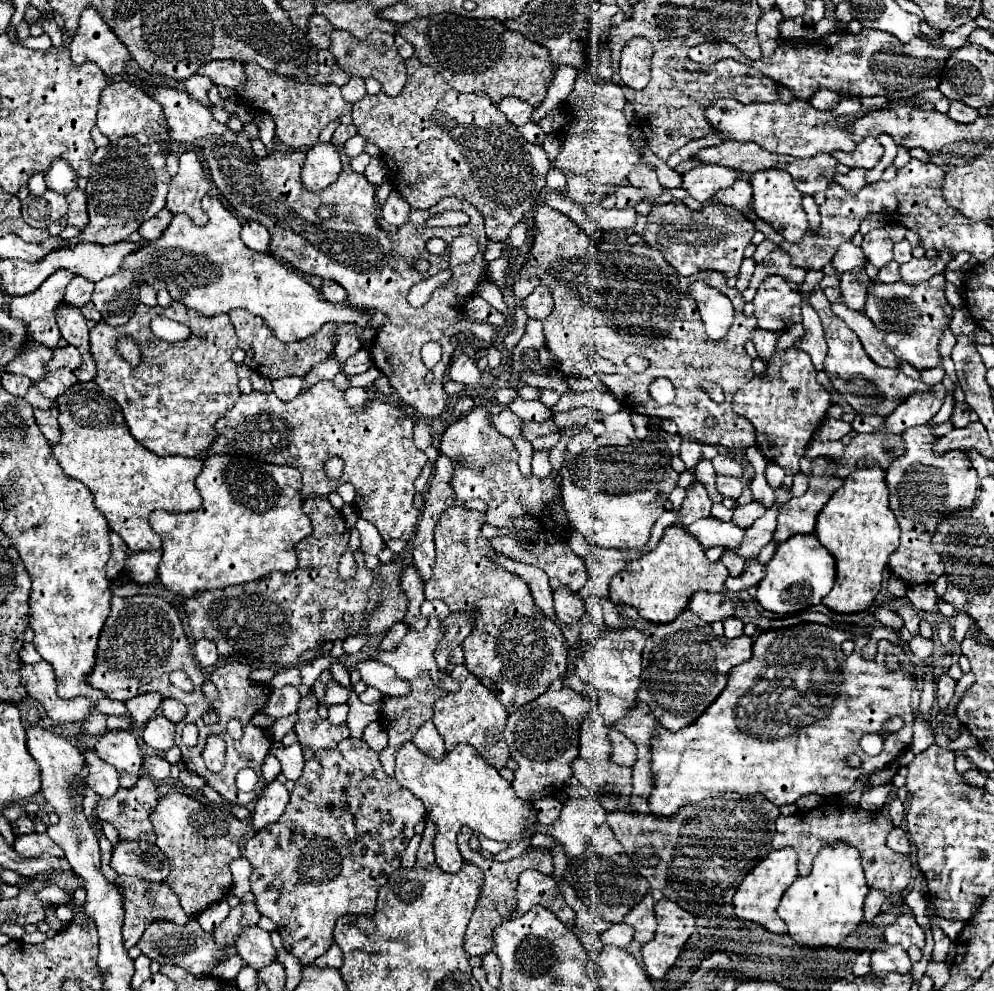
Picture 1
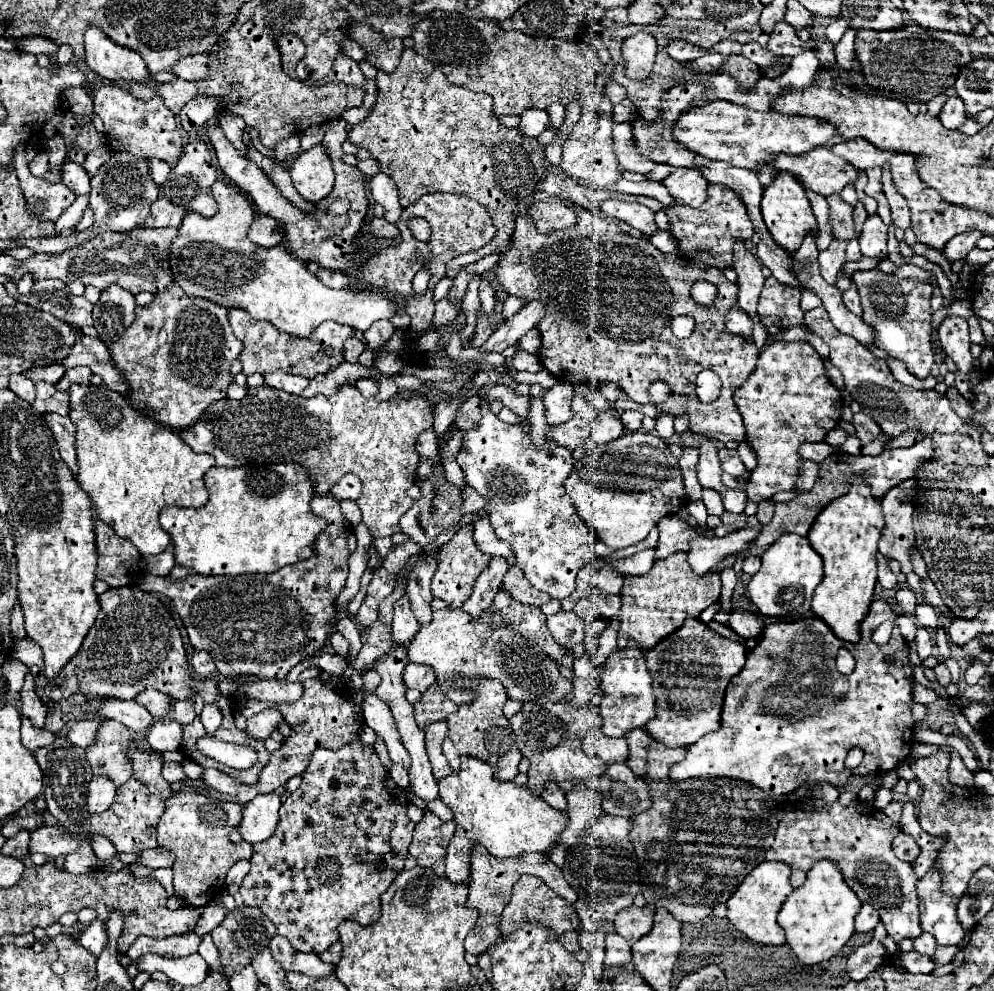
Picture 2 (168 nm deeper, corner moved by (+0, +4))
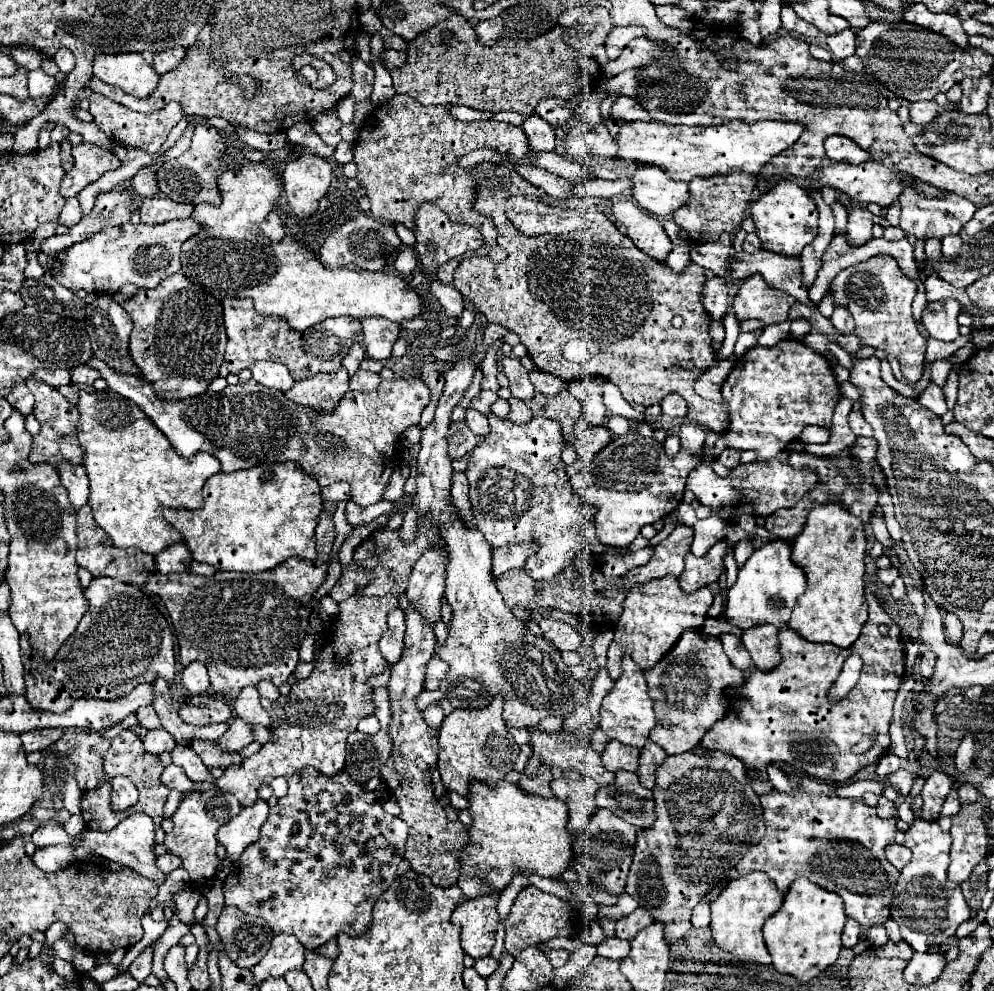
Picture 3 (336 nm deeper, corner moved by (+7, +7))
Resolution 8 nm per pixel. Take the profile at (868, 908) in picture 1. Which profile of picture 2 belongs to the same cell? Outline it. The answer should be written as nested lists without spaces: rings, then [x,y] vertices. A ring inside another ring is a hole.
[[[868,903],[862,905],[860,913],[856,915],[856,931],[860,933],[866,933],[866,931],[874,931],[874,927],[878,925],[880,921],[880,915],[876,915],[876,909]]]

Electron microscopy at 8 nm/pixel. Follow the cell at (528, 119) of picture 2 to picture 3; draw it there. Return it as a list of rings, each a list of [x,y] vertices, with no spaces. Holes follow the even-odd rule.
[[[531,114],[527,118],[527,122],[523,124],[523,132],[529,138],[529,146],[535,152],[553,152],[555,150],[555,130],[551,128],[551,124],[547,124],[543,118],[539,118],[537,114]]]

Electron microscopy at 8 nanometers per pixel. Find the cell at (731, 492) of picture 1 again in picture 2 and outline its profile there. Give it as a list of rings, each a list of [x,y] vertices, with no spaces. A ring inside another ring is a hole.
[[[700,443],[700,463],[696,467],[698,481],[702,487],[710,487],[716,491],[726,489],[722,483],[722,465],[718,459],[718,449],[714,443]]]

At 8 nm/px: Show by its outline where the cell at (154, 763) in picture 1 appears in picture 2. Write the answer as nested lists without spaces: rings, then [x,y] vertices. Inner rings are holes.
[[[164,761],[164,765],[162,765],[162,777],[166,779],[166,781],[182,781],[184,779],[184,773],[182,773],[182,765],[180,763],[168,763],[168,761]]]

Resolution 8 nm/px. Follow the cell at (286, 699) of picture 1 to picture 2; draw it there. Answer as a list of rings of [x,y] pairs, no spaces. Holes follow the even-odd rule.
[[[264,709],[264,711],[260,711],[258,715],[254,715],[254,717],[250,717],[248,719],[248,733],[252,735],[252,737],[256,737],[256,739],[268,739],[270,737],[270,733],[278,727],[278,723],[282,723],[284,721],[284,717],[280,715],[280,711],[276,711],[276,709]]]

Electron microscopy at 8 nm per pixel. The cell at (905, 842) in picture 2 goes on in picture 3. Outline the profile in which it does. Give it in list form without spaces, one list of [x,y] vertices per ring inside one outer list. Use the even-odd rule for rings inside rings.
[[[891,844],[891,846],[885,850],[885,856],[887,856],[887,860],[889,860],[897,870],[901,870],[903,866],[907,866],[909,860],[911,860],[909,848],[899,846],[899,844]]]

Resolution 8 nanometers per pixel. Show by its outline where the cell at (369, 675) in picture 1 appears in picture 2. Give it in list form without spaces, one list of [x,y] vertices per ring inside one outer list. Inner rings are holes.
[[[408,663],[404,669],[404,683],[408,689],[418,689],[420,693],[424,693],[434,681],[436,681],[436,675],[430,667]]]

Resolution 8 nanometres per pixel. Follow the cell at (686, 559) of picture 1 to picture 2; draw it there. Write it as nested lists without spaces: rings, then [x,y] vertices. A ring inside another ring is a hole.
[[[676,551],[666,559],[654,561],[654,567],[640,577],[624,577],[620,591],[620,629],[618,647],[624,647],[628,639],[636,639],[642,649],[656,645],[684,623],[688,615],[700,617],[700,613],[720,599],[720,573],[696,575],[690,571],[686,553]]]

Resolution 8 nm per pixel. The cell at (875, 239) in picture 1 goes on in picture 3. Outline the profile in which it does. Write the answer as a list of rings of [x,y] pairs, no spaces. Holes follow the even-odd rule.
[[[853,206],[849,210],[849,220],[847,220],[847,240],[849,244],[865,244],[871,240],[871,228],[873,228],[873,214],[865,206]]]

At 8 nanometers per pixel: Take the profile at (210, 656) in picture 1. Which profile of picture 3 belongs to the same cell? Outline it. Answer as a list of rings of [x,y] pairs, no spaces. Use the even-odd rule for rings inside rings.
[[[193,662],[183,670],[183,684],[189,690],[191,696],[199,696],[199,694],[207,694],[209,692],[209,676],[207,670],[201,662]]]

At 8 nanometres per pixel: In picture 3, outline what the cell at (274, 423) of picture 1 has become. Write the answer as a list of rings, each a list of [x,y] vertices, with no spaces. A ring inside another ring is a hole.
[[[95,356],[89,360],[89,366],[97,368],[97,370],[101,372],[101,378],[109,384],[111,390],[119,392],[123,398],[133,400],[133,402],[153,420],[153,424],[167,436],[167,440],[171,442],[171,446],[173,446],[181,456],[187,458],[187,456],[193,456],[193,454],[197,454],[197,452],[209,452],[209,454],[213,454],[213,456],[219,458],[223,472],[235,472],[235,470],[245,470],[245,468],[253,468],[253,466],[259,466],[259,464],[273,464],[273,462],[289,462],[289,460],[291,460],[291,462],[297,462],[307,474],[315,476],[317,482],[319,482],[321,486],[329,486],[329,484],[339,482],[339,480],[349,482],[349,486],[351,486],[350,499],[355,502],[355,504],[363,506],[363,508],[365,508],[365,506],[371,506],[371,504],[375,504],[375,502],[381,500],[383,490],[387,488],[393,470],[399,466],[399,452],[397,452],[397,450],[401,450],[401,448],[399,448],[399,440],[401,440],[401,436],[403,436],[403,430],[405,430],[407,426],[411,426],[411,424],[419,424],[421,412],[423,412],[423,408],[425,408],[425,406],[429,404],[429,400],[431,400],[429,388],[427,388],[419,378],[389,378],[389,380],[381,380],[381,384],[377,386],[377,390],[373,390],[373,392],[369,392],[369,394],[347,392],[347,394],[343,396],[343,400],[337,404],[337,408],[335,408],[333,412],[329,412],[329,414],[321,414],[321,412],[313,412],[313,410],[307,412],[303,406],[297,406],[295,402],[287,400],[283,392],[277,392],[277,390],[273,390],[273,388],[265,388],[265,386],[257,384],[255,380],[249,380],[249,382],[245,382],[245,384],[239,382],[239,384],[235,384],[235,386],[227,386],[225,390],[221,390],[221,392],[217,392],[217,394],[213,394],[213,392],[203,392],[201,396],[191,396],[189,400],[161,400],[161,398],[153,392],[153,386],[151,386],[149,382],[145,382],[145,380],[141,380],[141,378],[135,378],[135,376],[123,376],[123,374],[119,374],[117,370],[109,368],[105,362],[97,360]]]

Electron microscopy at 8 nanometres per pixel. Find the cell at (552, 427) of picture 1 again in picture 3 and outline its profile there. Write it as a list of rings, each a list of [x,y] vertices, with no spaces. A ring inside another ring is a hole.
[[[579,418],[575,422],[573,448],[579,454],[579,460],[583,460],[583,462],[591,462],[595,458],[595,454],[601,448],[605,448],[605,442],[609,442],[611,438],[615,438],[615,436],[605,426],[593,426],[585,418]]]

